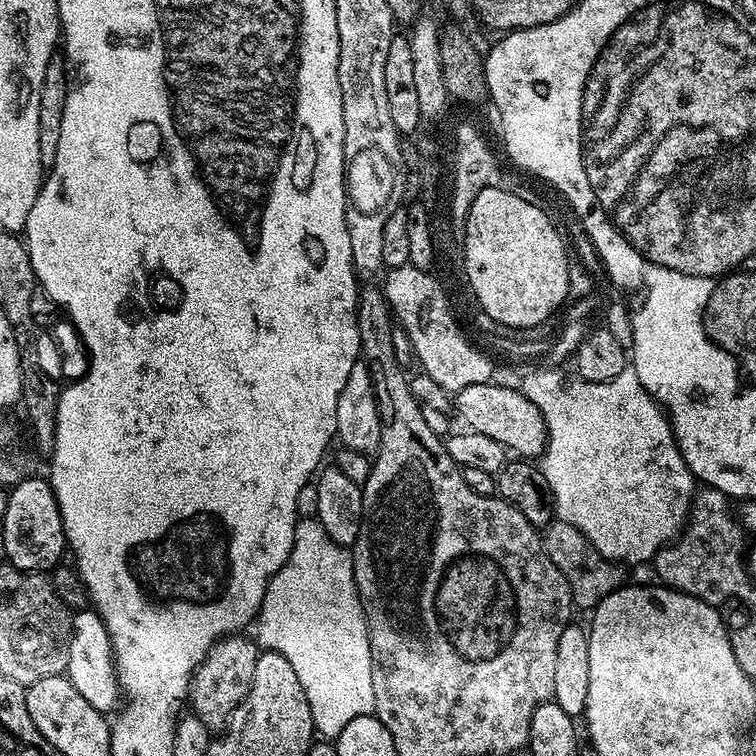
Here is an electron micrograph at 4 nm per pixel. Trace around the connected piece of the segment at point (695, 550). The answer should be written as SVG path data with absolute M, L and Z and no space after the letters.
M701 487L692 497L688 519L675 540L664 545L654 557L656 576L665 588L685 592L713 606L727 600L748 600L753 577L748 574L746 543L734 517L728 513L729 501L717 488Z

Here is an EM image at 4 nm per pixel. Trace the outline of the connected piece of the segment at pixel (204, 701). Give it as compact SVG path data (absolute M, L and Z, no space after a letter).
M233 634L217 640L208 652L208 657L192 673L190 685L191 711L208 727L209 733L220 734L228 727L228 720L234 710L250 694L254 682L254 666L261 649L257 641L248 634Z

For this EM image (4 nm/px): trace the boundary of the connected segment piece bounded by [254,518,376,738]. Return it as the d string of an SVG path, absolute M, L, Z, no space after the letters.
M297 519L288 560L280 567L278 574L274 574L268 581L255 628L254 636L259 647L282 654L282 658L290 662L294 674L298 674L298 682L302 682L302 690L306 690L306 702L310 702L312 727L321 737L340 736L342 730L346 730L346 726L354 722L354 718L375 713L368 623L352 573L352 557L327 536L318 519Z

